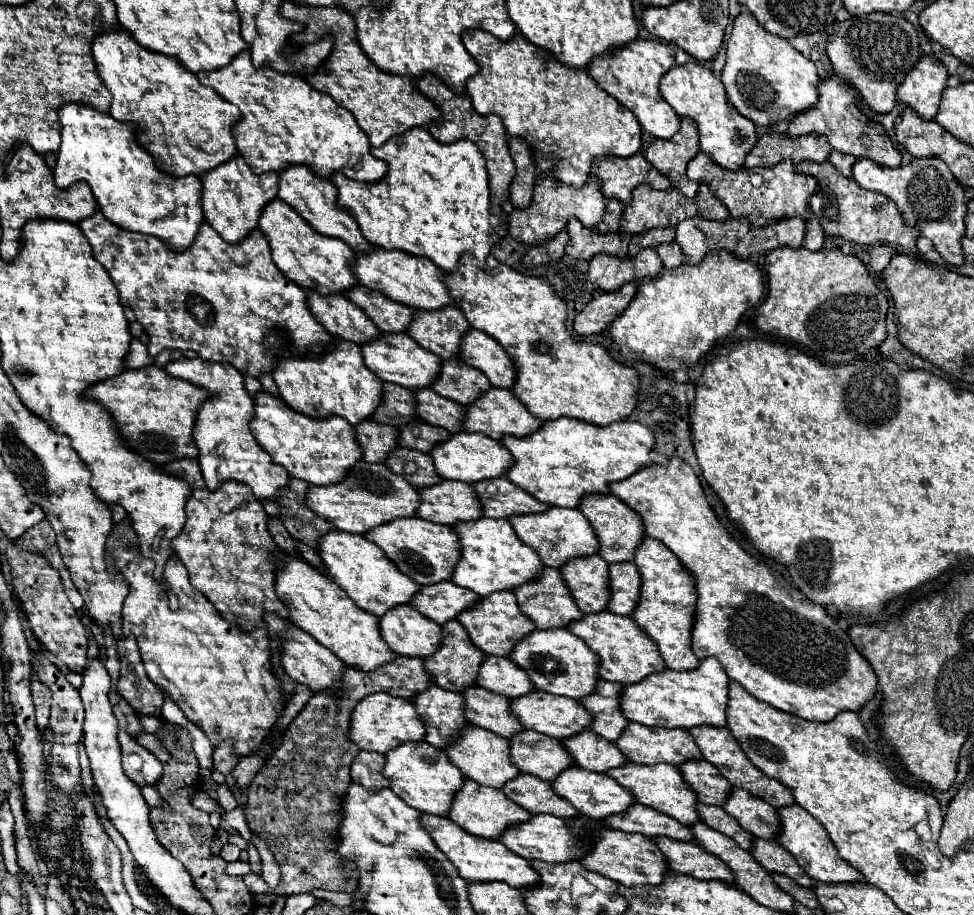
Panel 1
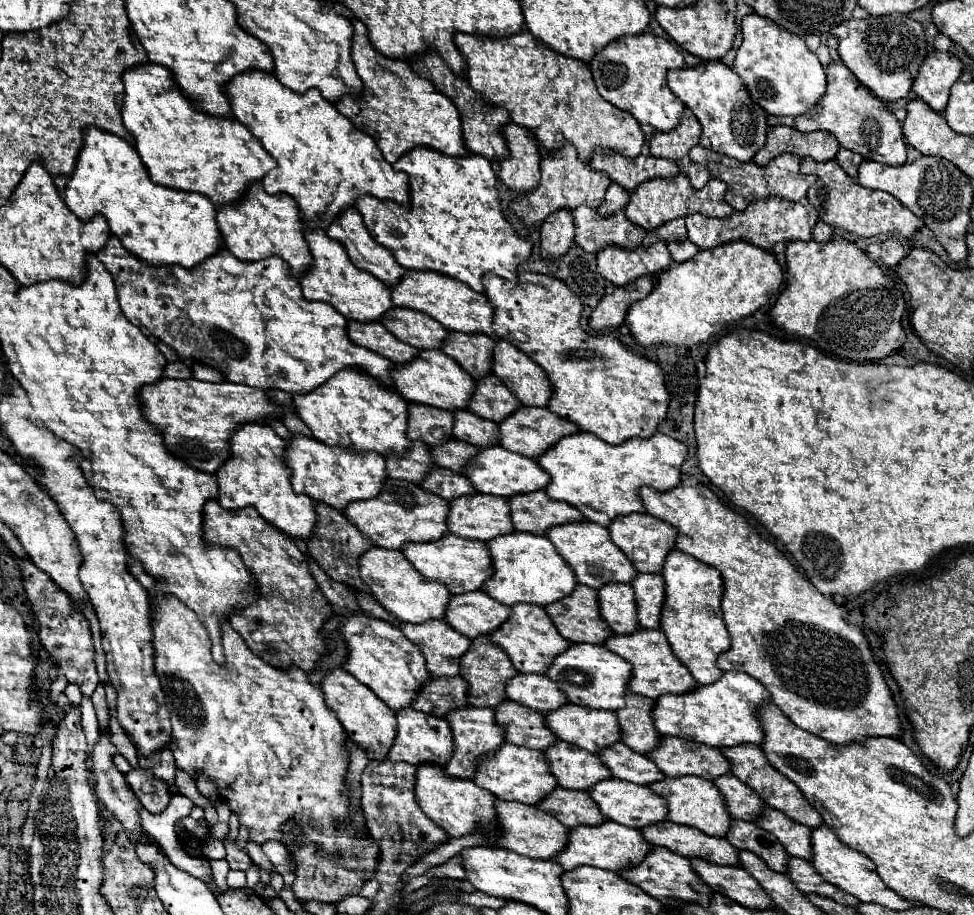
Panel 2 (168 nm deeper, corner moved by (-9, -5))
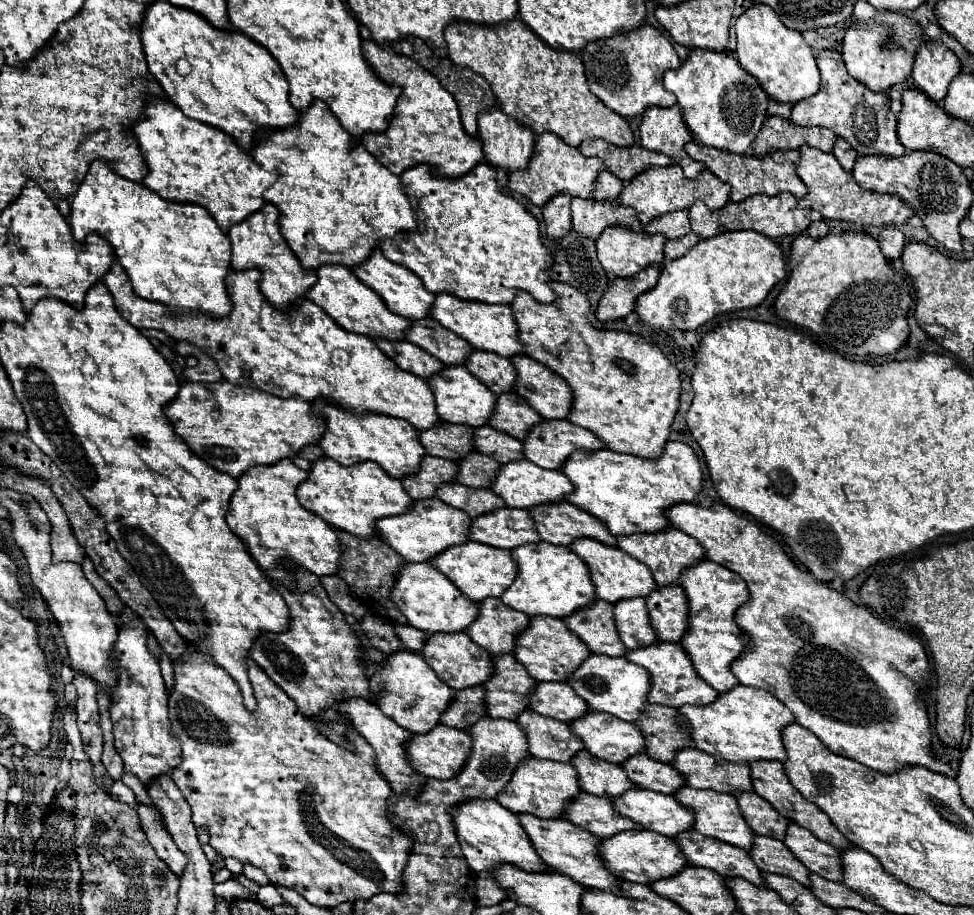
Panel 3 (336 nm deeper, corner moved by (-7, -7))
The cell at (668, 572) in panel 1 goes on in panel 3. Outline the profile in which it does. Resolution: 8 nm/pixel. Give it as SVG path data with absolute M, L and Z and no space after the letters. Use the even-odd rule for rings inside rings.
M701 560L681 572L679 586L683 588L689 606L687 630L681 636L679 644L691 658L693 668L699 672L699 676L717 692L727 692L735 684L739 684L731 674L729 666L743 652L741 648L745 648L745 634L733 622L733 616L737 606L745 604L749 598L745 590L747 584L741 580L739 574L727 570L725 566L719 566L709 560Z

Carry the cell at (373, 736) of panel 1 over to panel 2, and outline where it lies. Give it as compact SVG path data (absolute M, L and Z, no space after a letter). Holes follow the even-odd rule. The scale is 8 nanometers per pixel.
M403 708L397 712L397 738L395 744L387 756L387 760L391 762L407 762L413 766L421 766L421 764L437 764L437 766L445 766L455 750L453 744L453 732L449 722L445 722L443 718L435 718L423 712L417 712L413 708Z

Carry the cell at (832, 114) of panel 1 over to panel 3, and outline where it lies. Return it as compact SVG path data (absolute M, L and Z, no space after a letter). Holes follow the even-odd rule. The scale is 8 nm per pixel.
M821 50L817 54L817 66L821 72L821 90L815 96L793 104L793 124L829 128L835 136L847 140L861 156L903 156L905 148L897 138L897 118L889 110L887 96L873 92L851 78L837 50Z

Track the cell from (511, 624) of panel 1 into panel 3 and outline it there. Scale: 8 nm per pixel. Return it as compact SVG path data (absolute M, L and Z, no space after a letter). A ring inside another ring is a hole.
M535 616L535 618L529 618L529 624L521 630L521 634L515 636L513 654L527 668L527 672L533 680L537 680L537 682L549 682L549 680L565 682L565 678L577 668L577 664L581 664L591 652L577 636L573 636L567 630L567 626L561 618Z

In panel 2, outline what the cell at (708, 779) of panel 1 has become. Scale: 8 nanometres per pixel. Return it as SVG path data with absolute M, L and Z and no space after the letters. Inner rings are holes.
M725 774L715 780L715 786L725 796L725 804L733 818L745 822L757 822L761 812L767 808L763 798L759 798L747 784L743 784L733 774Z

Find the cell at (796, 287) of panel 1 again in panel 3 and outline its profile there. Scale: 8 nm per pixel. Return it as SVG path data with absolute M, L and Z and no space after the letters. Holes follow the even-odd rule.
M843 232L827 234L825 238L811 238L801 234L793 240L789 250L789 280L775 300L775 312L781 320L809 330L817 336L823 348L837 352L845 358L853 356L887 356L897 352L909 338L907 310L911 306L911 296L907 294L907 282L891 268L889 260L883 256L875 238L863 232Z

